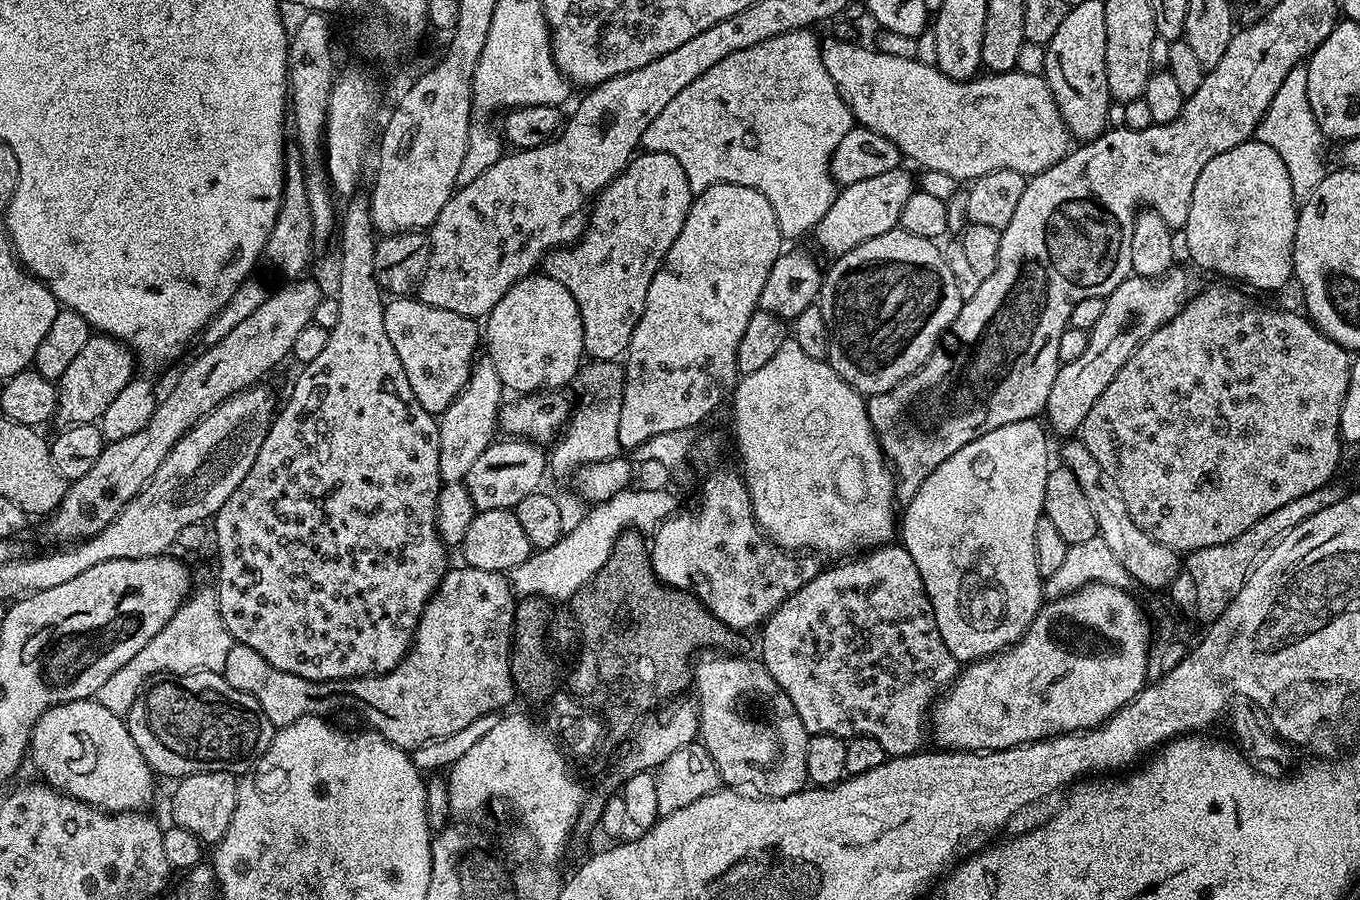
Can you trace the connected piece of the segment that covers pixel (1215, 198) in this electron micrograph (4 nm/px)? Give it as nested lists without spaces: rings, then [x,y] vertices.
[[[1251,140],[1239,144],[1234,150],[1220,154],[1206,164],[1205,170],[1198,176],[1194,184],[1194,192],[1191,195],[1190,210],[1187,212],[1187,226],[1182,230],[1182,236],[1186,242],[1186,248],[1193,262],[1204,270],[1210,270],[1222,274],[1228,280],[1246,280],[1252,282],[1253,286],[1262,290],[1278,290],[1293,279],[1293,240],[1297,230],[1298,202],[1293,198],[1293,187],[1290,186],[1290,176],[1282,158],[1266,143]]]

